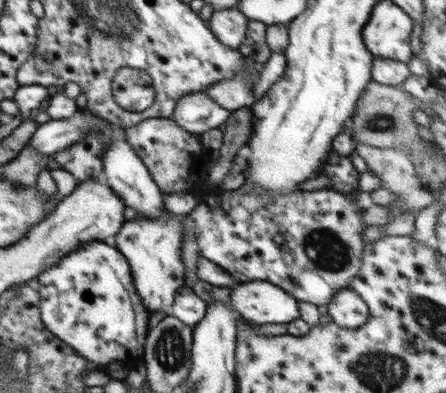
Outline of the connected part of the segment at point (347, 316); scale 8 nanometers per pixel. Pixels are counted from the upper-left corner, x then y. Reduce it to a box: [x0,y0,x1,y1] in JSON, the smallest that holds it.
[327,288,369,330]

